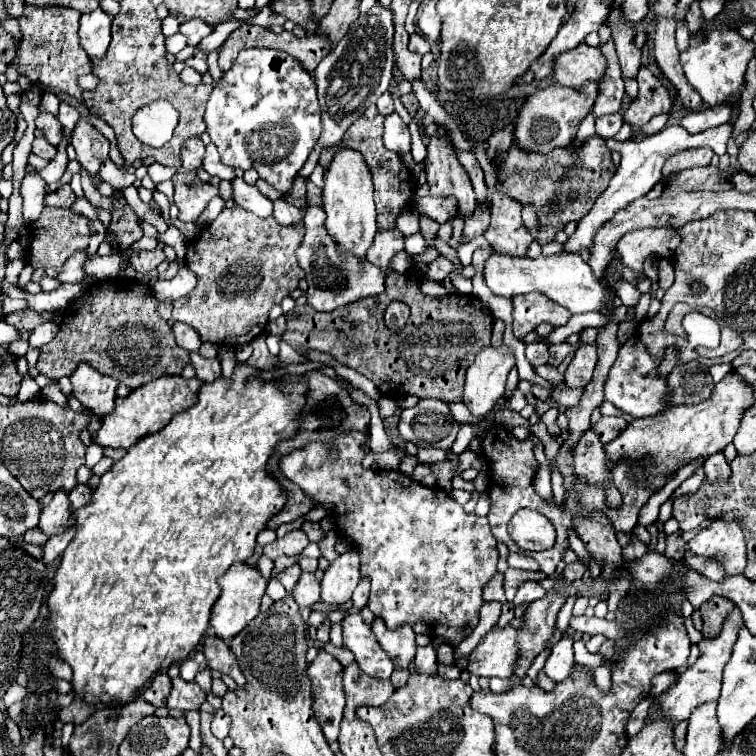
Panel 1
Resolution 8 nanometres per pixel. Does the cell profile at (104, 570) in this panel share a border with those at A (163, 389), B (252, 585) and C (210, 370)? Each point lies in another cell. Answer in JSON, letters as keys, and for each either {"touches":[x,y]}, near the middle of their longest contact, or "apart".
{"A":{"touches":[170,419]},"B":{"touches":[220,590]},"C":{"touches":[212,380]}}

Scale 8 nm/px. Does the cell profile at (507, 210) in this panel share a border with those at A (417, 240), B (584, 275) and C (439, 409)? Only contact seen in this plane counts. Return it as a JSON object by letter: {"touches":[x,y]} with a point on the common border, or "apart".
{"A":"apart","B":{"touches":[509,255]},"C":"apart"}

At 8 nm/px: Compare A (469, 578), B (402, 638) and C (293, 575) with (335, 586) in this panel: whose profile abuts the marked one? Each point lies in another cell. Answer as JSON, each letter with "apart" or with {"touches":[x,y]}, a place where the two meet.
{"A":{"touches":[359,560]},"B":"apart","C":"apart"}

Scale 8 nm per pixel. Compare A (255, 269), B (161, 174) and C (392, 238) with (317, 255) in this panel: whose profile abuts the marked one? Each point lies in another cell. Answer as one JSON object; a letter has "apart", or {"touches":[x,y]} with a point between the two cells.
{"A":{"touches":[297,248]},"B":"apart","C":{"touches":[376,266]}}

